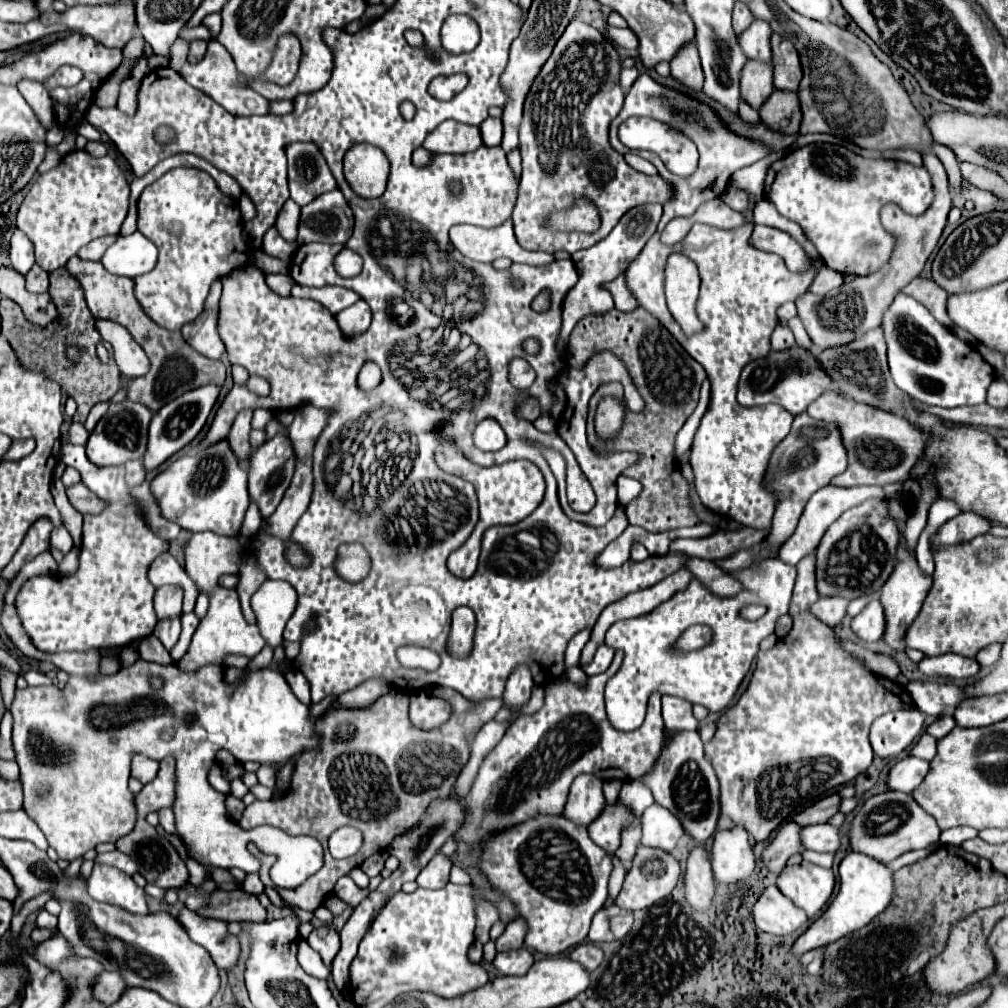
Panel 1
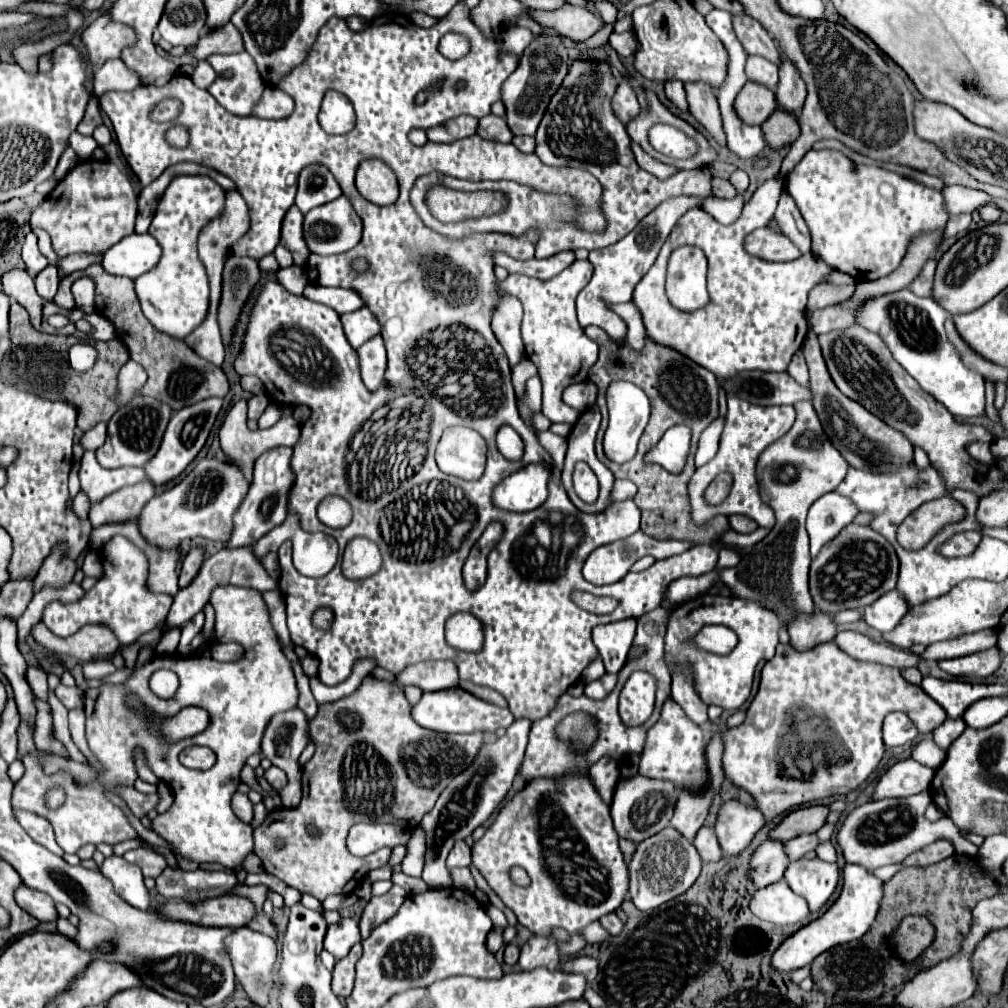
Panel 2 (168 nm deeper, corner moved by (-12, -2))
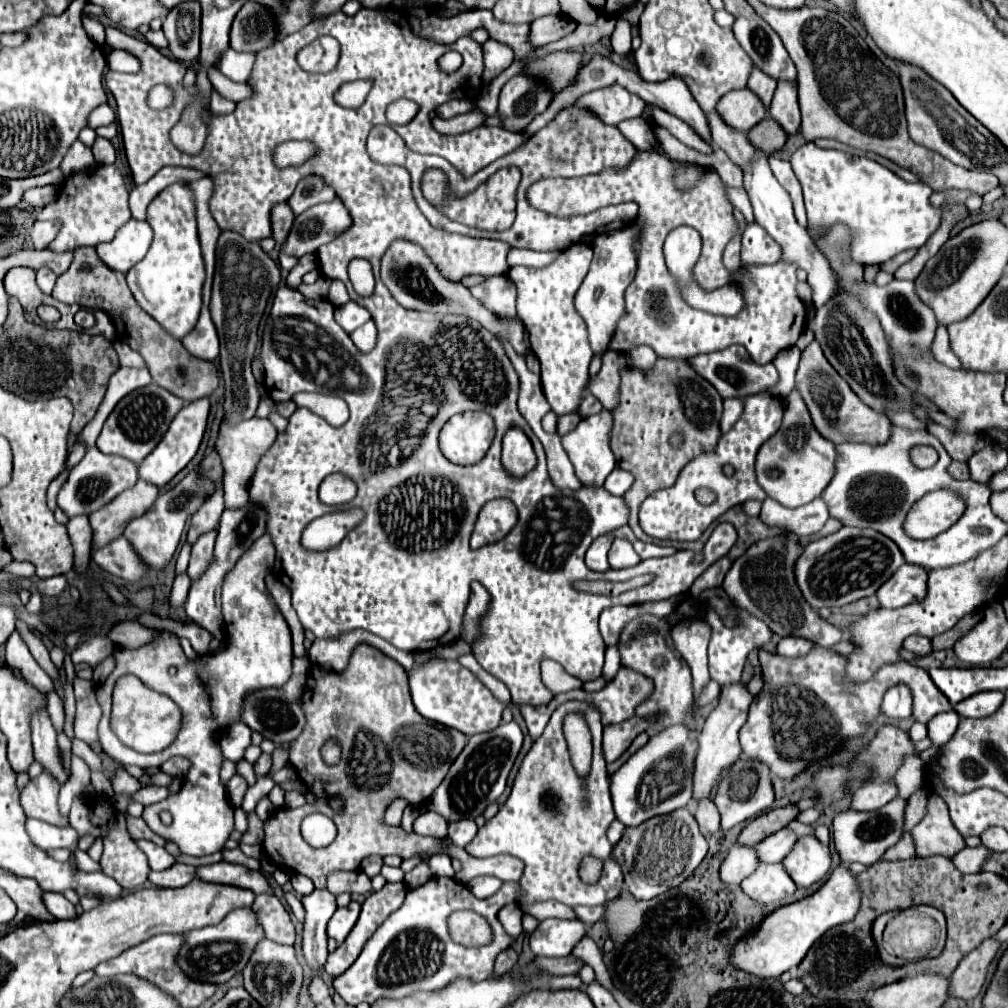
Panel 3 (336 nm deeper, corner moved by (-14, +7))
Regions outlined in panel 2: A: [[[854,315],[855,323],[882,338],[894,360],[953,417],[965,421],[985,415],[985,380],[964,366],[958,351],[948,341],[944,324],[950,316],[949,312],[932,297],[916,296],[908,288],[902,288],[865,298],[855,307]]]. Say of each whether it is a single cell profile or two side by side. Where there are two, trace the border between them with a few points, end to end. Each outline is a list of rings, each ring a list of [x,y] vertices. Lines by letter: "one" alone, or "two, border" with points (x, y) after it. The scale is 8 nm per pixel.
A: one

